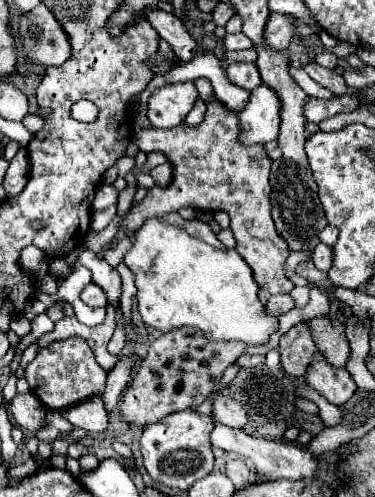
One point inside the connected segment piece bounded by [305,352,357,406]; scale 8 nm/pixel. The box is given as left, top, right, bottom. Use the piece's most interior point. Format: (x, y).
(336, 384)

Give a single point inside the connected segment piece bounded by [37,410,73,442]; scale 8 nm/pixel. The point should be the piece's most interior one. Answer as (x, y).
(54, 424)

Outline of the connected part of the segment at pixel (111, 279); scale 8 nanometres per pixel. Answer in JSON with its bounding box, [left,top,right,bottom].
[77,246,123,306]

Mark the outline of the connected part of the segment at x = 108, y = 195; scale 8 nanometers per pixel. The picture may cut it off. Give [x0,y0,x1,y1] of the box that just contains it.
[93,184,117,212]

